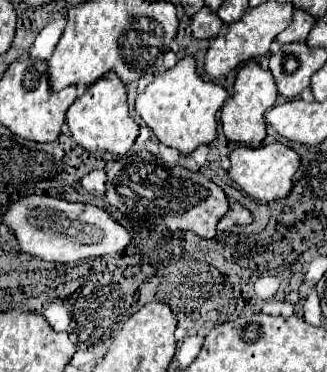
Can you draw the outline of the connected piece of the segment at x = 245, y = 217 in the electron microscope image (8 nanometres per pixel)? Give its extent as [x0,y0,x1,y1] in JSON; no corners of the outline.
[227,203,253,225]

